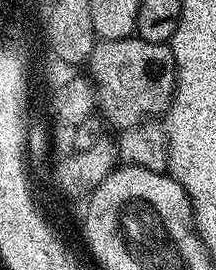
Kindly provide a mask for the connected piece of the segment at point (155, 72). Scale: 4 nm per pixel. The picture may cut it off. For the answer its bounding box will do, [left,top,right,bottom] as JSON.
[89,35,175,130]

